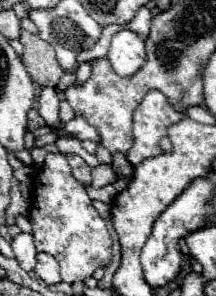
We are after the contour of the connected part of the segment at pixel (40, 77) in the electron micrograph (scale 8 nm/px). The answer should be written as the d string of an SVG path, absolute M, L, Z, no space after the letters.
M21 30L21 44L25 48L23 64L25 64L31 80L37 82L39 86L55 88L61 80L63 68L59 66L59 62L55 58L53 46L27 30Z

